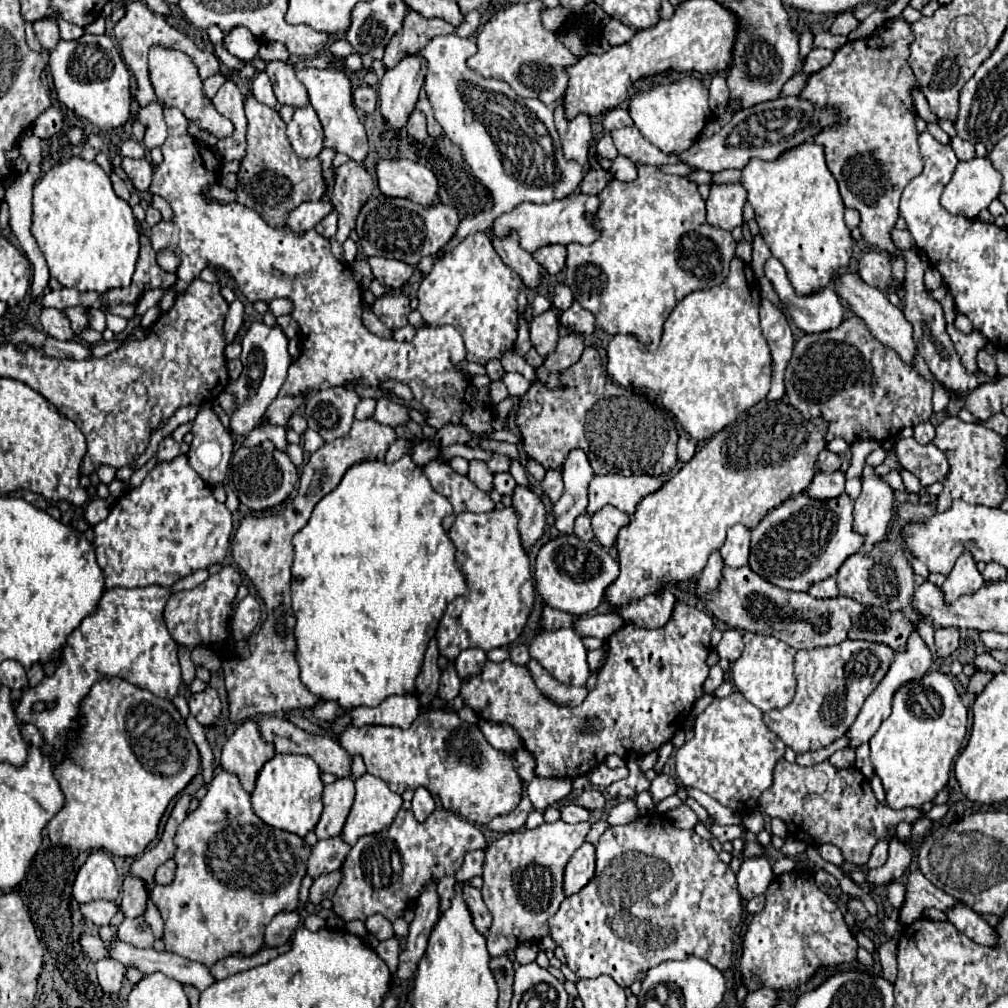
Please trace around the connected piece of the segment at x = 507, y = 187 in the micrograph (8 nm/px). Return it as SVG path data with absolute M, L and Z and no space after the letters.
M456 33L438 35L416 53L428 63L424 89L436 121L446 131L446 137L462 149L466 163L494 197L490 215L462 219L456 235L436 261L448 255L462 239L466 239L466 235L486 231L498 215L512 211L520 203L550 203L568 197L584 177L582 167L576 161L566 161L562 153L562 143L552 117L554 107L550 109L538 99L516 95L504 81L480 77L466 65L466 59L474 53L476 43L472 39L462 39Z

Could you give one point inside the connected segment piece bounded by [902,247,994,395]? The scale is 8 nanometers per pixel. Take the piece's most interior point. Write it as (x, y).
(920, 308)

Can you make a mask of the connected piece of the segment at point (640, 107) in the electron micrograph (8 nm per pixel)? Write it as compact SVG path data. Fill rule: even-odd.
M684 75L678 81L656 85L650 91L634 95L634 99L630 99L628 109L638 131L664 153L686 151L692 145L692 141L700 137L700 131L710 121L708 89L704 89L702 81L694 75Z

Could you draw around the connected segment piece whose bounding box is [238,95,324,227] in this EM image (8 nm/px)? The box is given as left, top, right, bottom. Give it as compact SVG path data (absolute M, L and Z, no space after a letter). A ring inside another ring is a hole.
M250 95L244 103L248 117L248 149L238 171L238 201L250 209L256 209L270 225L282 227L286 215L304 201L314 201L324 195L324 179L320 169L320 159L302 159L294 153L288 137L286 123L280 119L278 111L262 105Z

